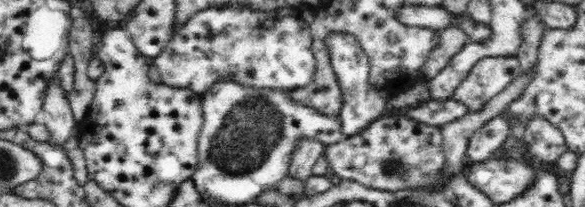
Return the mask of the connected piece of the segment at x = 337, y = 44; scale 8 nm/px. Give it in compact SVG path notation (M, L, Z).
M347 33L327 35L326 45L331 66L334 67L335 79L345 95L339 111L341 122L343 122L343 133L347 136L361 133L363 129L369 127L370 123L382 116L390 96L384 91L374 89L368 82L368 57L354 35Z

